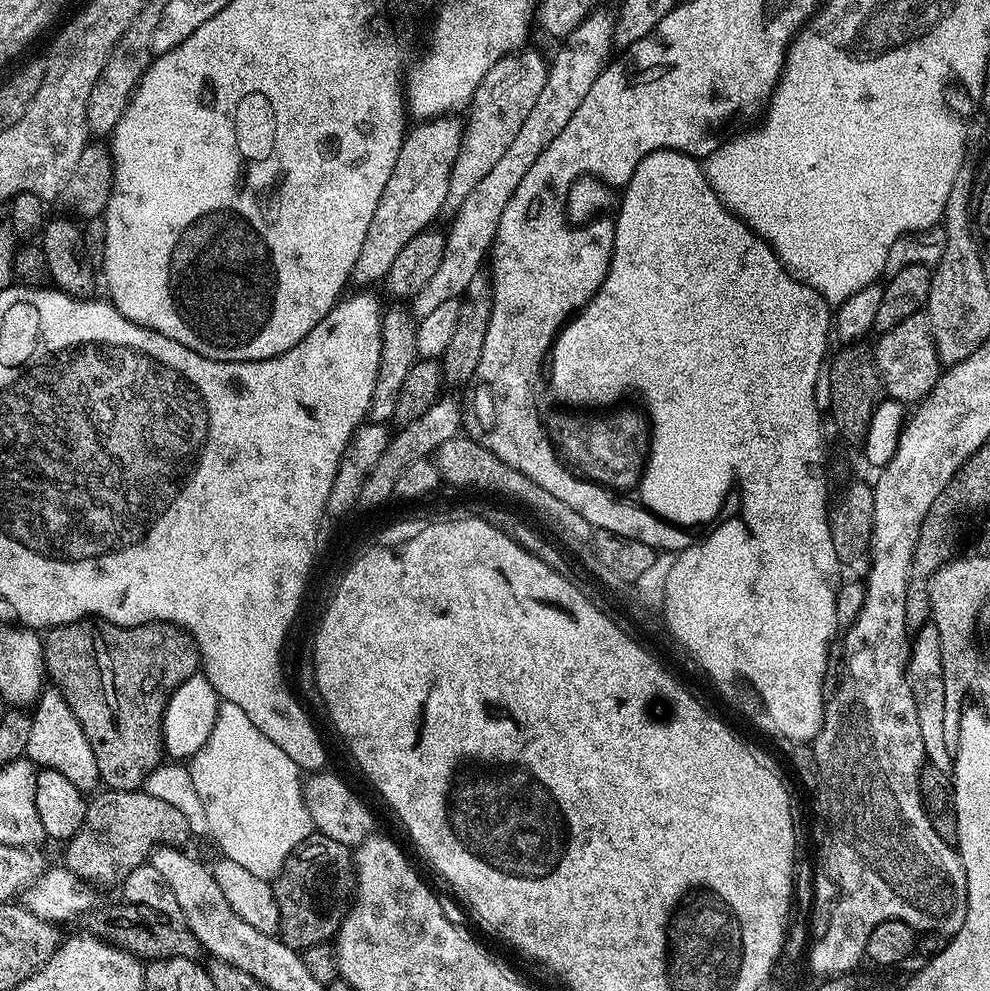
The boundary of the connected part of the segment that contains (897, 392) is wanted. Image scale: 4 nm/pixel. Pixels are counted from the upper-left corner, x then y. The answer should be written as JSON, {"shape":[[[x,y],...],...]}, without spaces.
{"shape":[[[923,311],[915,312],[910,318],[906,318],[906,322],[898,322],[894,330],[879,333],[878,339],[880,341],[874,344],[874,355],[883,391],[904,406],[912,403],[915,405],[930,395],[932,387],[940,380],[942,365],[927,315]]]}

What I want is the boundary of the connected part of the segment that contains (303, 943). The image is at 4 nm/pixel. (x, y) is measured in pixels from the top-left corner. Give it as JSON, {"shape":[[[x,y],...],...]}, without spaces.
{"shape":[[[319,834],[309,836],[295,848],[272,884],[280,915],[279,939],[297,950],[329,943],[344,921],[355,886],[356,869],[349,845]]]}

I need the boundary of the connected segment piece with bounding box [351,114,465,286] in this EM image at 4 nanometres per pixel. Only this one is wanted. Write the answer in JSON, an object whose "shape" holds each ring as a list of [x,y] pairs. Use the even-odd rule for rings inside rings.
{"shape":[[[449,114],[419,121],[412,126],[416,128],[407,129],[402,150],[398,150],[398,162],[394,162],[394,174],[390,174],[386,190],[382,190],[382,198],[378,198],[370,230],[366,230],[366,242],[362,242],[358,262],[354,262],[353,285],[379,285],[394,258],[398,258],[398,250],[402,250],[414,234],[425,231],[436,215],[439,217],[443,213],[450,186],[450,170],[454,170],[454,158],[458,158],[458,150],[462,146],[464,125],[465,121],[459,115]]]}

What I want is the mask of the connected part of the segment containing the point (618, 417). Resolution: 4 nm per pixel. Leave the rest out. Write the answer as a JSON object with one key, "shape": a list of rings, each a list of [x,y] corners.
{"shape":[[[560,408],[545,417],[545,432],[560,459],[581,477],[609,491],[633,491],[647,467],[651,425],[643,411],[619,408],[596,413]]]}

